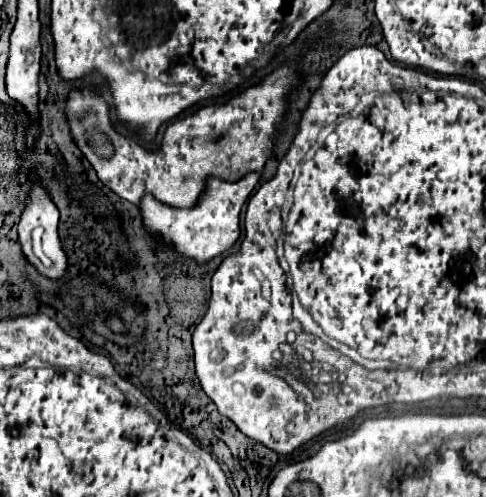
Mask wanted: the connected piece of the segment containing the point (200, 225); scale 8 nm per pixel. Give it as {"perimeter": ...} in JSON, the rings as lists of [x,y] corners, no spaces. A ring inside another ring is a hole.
{"perimeter":[[[246,174],[240,182],[220,182],[218,178],[210,178],[208,190],[204,192],[204,198],[200,198],[200,206],[196,206],[196,210],[172,210],[170,206],[160,206],[160,202],[156,202],[154,198],[144,196],[144,202],[140,204],[142,220],[148,232],[162,234],[166,242],[174,244],[176,252],[196,262],[208,262],[220,252],[228,250],[238,240],[240,210],[254,186],[258,184],[258,180],[260,174]]]}

